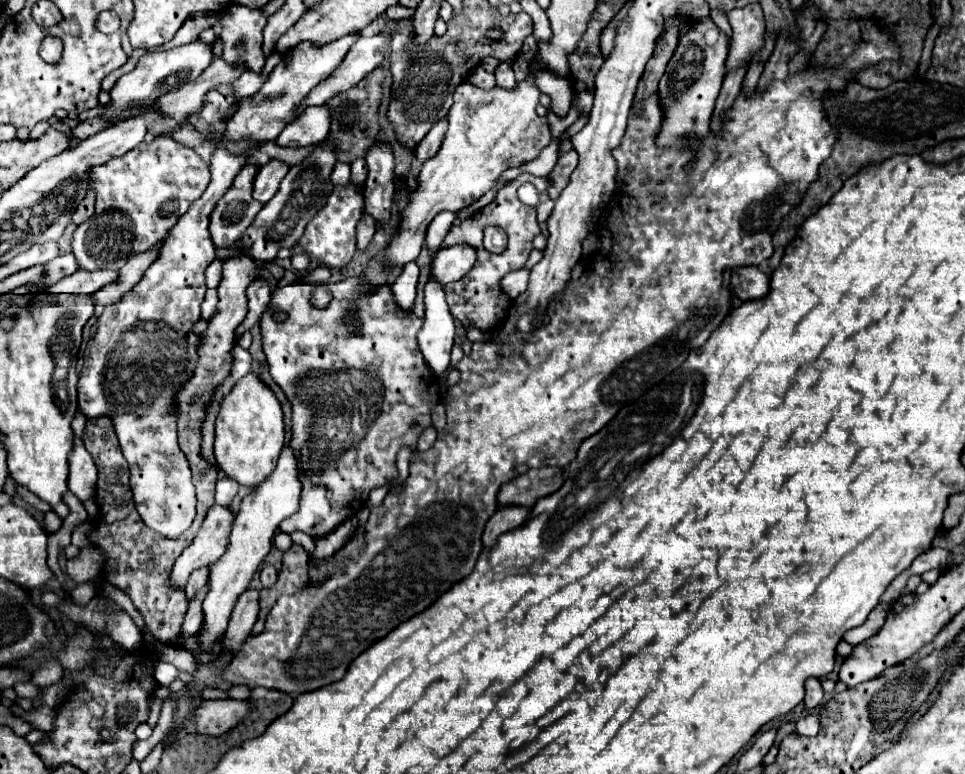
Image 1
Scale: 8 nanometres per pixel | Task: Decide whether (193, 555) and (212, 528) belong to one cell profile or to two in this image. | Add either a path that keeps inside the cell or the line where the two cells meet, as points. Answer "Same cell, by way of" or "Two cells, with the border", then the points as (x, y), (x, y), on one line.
Same cell, by way of (205, 543)

